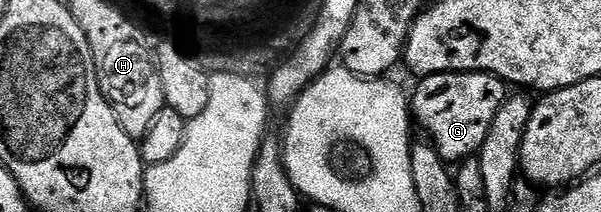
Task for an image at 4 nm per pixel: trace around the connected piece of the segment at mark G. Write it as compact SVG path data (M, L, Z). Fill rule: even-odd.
M466 72L464 74L432 74L421 79L418 91L411 98L411 114L426 130L428 141L446 163L469 160L480 151L483 140L507 97L506 83L494 74Z

